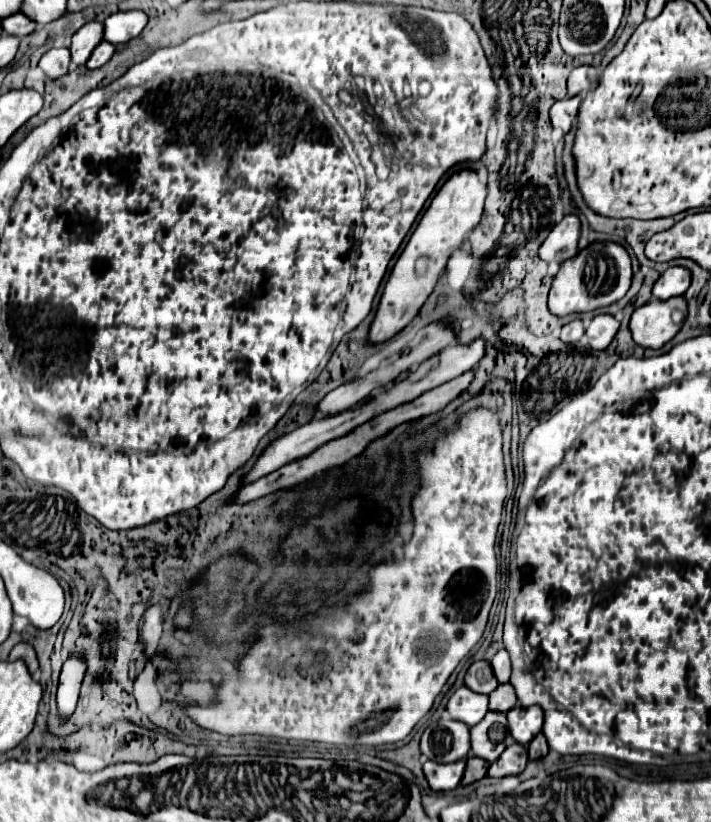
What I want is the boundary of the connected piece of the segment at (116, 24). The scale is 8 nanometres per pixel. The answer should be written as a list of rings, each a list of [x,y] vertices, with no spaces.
[[[119,11],[105,19],[105,41],[109,43],[125,43],[141,35],[147,27],[149,17],[143,11]]]

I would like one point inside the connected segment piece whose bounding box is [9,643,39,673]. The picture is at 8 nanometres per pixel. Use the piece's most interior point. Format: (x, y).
(22, 651)

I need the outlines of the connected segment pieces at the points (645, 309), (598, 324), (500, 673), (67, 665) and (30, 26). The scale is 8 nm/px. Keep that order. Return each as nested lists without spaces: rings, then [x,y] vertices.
[[[683,295],[671,297],[667,301],[651,299],[645,305],[637,307],[631,315],[631,325],[629,325],[635,343],[641,347],[659,349],[667,341],[671,341],[675,333],[681,329],[681,325],[671,321],[671,311],[675,307],[687,311],[687,299]]]
[[[597,315],[587,327],[585,335],[589,337],[589,345],[595,351],[603,351],[615,337],[619,329],[619,321],[613,315]]]
[[[499,649],[495,653],[495,657],[491,659],[491,667],[493,667],[493,673],[495,673],[495,677],[497,677],[499,683],[509,681],[509,675],[511,675],[511,659],[509,659],[509,653],[505,649]]]
[[[69,657],[63,663],[57,687],[57,713],[61,721],[69,719],[75,711],[83,673],[85,673],[85,661],[81,657]]]
[[[15,13],[13,17],[5,17],[5,31],[15,35],[15,37],[25,37],[25,35],[31,35],[37,31],[37,23],[35,21],[29,21],[29,17],[25,13]]]

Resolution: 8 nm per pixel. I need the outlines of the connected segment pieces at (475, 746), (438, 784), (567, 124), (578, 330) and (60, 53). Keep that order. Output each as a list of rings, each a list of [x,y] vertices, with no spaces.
[[[487,711],[483,721],[471,727],[471,753],[485,761],[497,761],[507,743],[513,743],[513,737],[503,711]]]
[[[459,759],[455,763],[425,761],[423,773],[429,781],[429,787],[433,791],[451,791],[451,789],[455,789],[463,779],[465,763],[467,763],[467,759]]]
[[[571,97],[567,101],[557,101],[551,107],[553,127],[559,127],[563,133],[569,133],[571,125],[573,125],[573,115],[577,115],[577,111],[579,111],[579,103],[581,103],[579,97]]]
[[[579,319],[567,323],[563,329],[561,329],[561,341],[565,343],[577,343],[583,335],[583,323]]]
[[[49,49],[41,61],[39,67],[45,71],[45,75],[55,81],[61,79],[63,75],[69,73],[69,63],[71,63],[71,53],[69,49]]]

